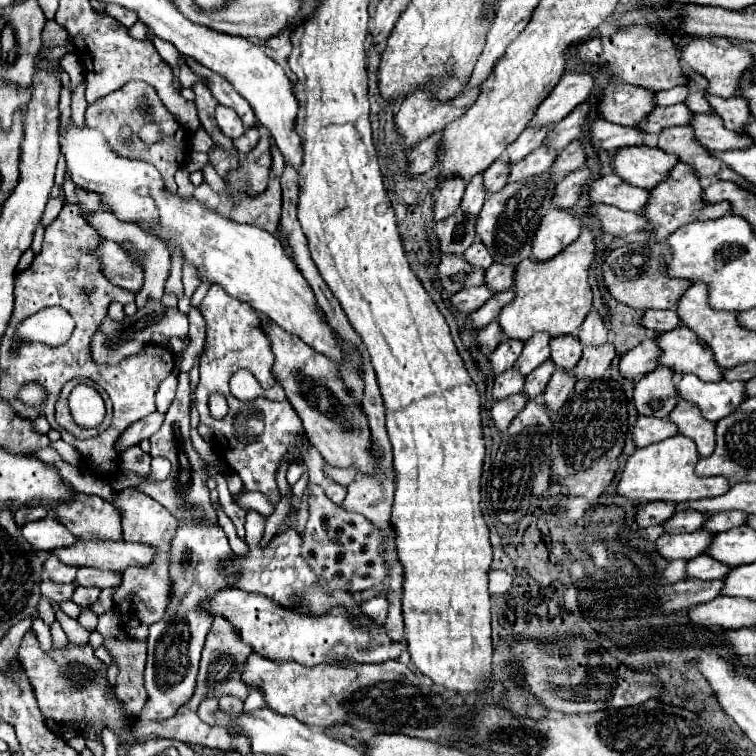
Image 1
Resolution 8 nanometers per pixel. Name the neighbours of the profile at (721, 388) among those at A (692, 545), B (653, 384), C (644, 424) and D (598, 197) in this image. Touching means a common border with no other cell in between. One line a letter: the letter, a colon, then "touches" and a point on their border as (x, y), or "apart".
A: apart
B: touches (675, 391)
C: apart
D: apart

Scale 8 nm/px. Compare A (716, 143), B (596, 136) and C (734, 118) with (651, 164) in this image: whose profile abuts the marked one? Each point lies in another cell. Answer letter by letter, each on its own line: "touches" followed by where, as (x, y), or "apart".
A: apart
B: touches (627, 145)
C: apart

